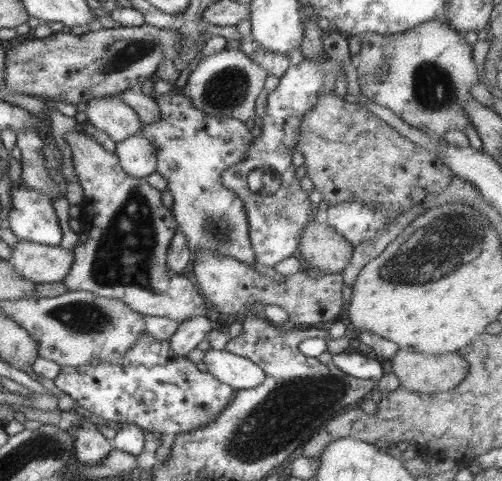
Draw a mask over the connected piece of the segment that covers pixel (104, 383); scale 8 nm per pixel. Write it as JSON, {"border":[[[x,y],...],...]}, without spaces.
{"border":[[[147,331],[143,333],[132,349],[119,357],[118,361],[91,360],[78,367],[61,366],[60,373],[53,379],[60,391],[77,401],[79,408],[87,415],[94,413],[104,423],[107,421],[126,422],[138,425],[143,430],[160,435],[172,433],[175,436],[201,428],[215,420],[215,417],[230,405],[236,390],[218,381],[210,372],[202,372],[196,363],[187,357],[178,357],[170,347],[169,339],[158,341]]]}

